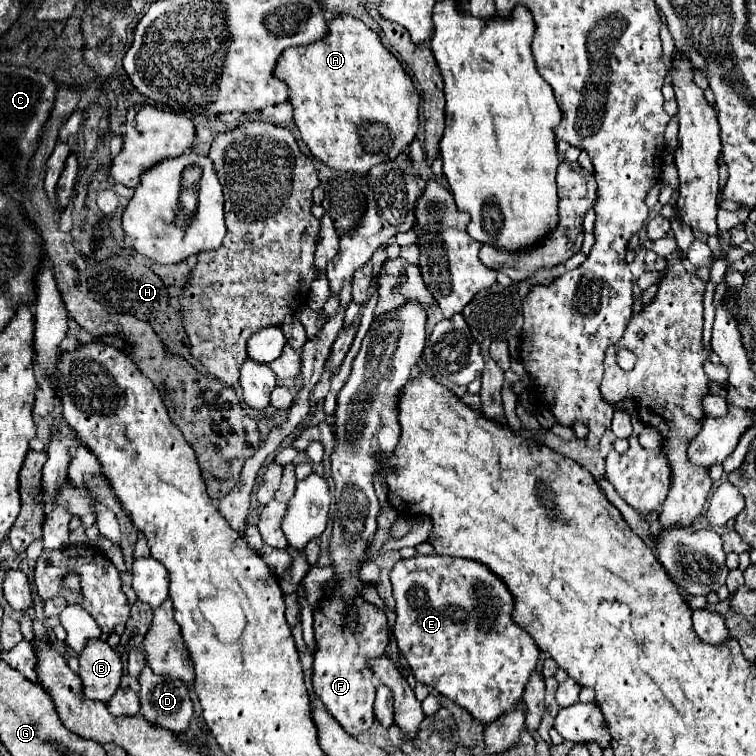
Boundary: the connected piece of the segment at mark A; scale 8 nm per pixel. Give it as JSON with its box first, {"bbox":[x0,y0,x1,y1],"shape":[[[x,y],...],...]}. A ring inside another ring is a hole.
{"bbox":[274,15,420,175],"shape":[[[350,15],[334,17],[328,25],[328,37],[324,41],[286,49],[274,73],[290,89],[288,101],[294,107],[294,123],[298,125],[310,153],[332,169],[368,175],[374,165],[396,159],[416,139],[416,131],[420,127],[418,89],[402,69],[400,61],[382,45],[380,35],[366,27],[360,19]]]}

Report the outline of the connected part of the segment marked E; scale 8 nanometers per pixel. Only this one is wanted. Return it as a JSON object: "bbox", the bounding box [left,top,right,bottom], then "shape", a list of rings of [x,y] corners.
{"bbox":[390,555,540,725],"shape":[[[416,555],[412,559],[400,559],[390,573],[390,581],[392,581],[392,589],[394,589],[396,615],[398,615],[396,625],[394,625],[394,635],[396,635],[396,641],[398,641],[398,649],[408,659],[408,665],[414,671],[416,679],[422,681],[422,683],[428,683],[430,687],[440,691],[444,697],[448,697],[450,701],[454,701],[456,705],[466,709],[476,723],[490,725],[492,721],[496,721],[504,713],[510,713],[522,701],[526,683],[528,683],[530,675],[536,671],[536,665],[538,665],[538,659],[540,659],[540,649],[534,643],[534,639],[512,619],[514,597],[508,591],[506,583],[498,575],[492,575],[492,571],[486,565],[472,561],[472,559],[460,559],[460,557],[450,557],[450,555]]]}

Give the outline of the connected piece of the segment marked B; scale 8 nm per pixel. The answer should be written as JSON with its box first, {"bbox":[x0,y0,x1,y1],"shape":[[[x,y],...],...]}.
{"bbox":[80,639,122,703],"shape":[[[102,639],[88,641],[86,649],[80,653],[80,679],[84,685],[84,695],[92,701],[108,703],[118,691],[122,681],[122,657]]]}

